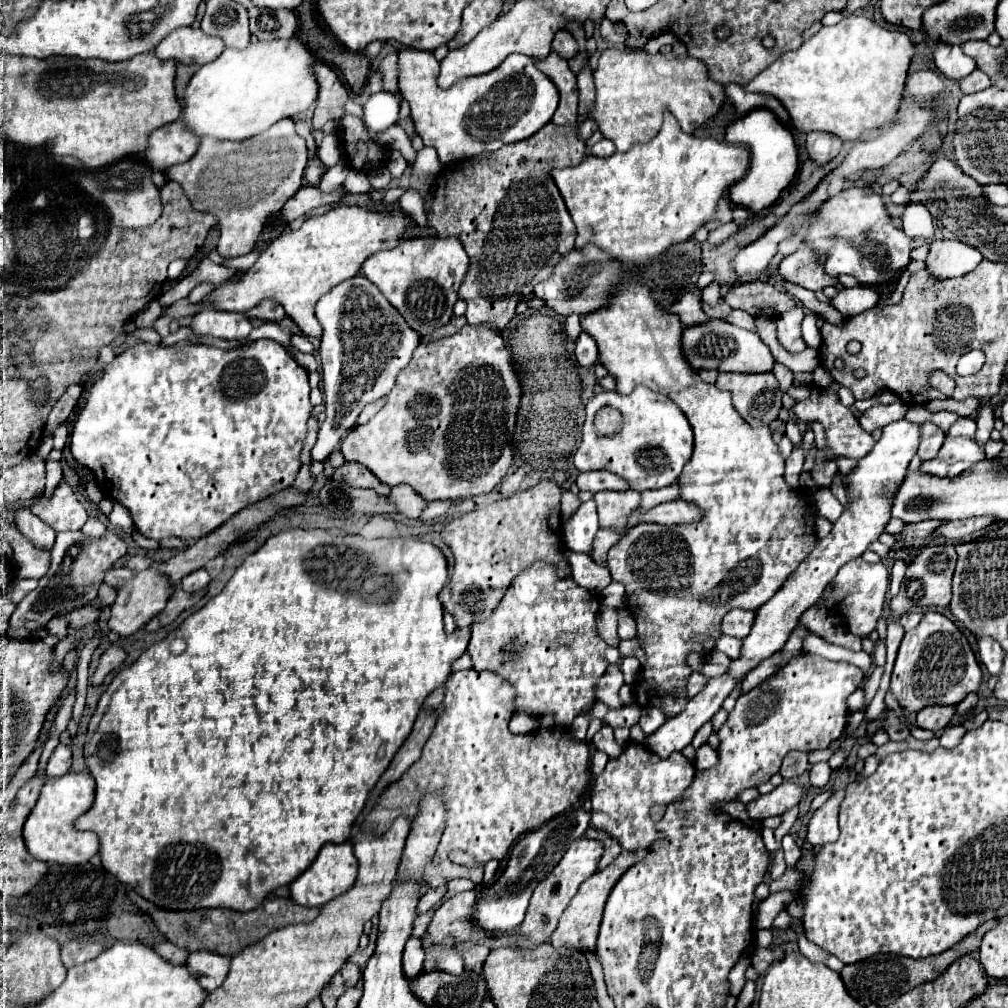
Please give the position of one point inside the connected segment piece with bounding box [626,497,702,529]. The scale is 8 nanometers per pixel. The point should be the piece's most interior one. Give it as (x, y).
(675, 512)

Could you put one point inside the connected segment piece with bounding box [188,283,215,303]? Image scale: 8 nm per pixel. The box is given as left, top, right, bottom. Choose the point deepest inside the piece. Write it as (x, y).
(197, 294)

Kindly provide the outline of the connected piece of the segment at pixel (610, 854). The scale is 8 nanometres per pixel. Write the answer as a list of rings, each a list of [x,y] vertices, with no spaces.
[[[588,827],[587,831],[584,834],[584,837],[594,838],[602,841],[602,845],[604,845],[604,853],[602,853],[602,859],[600,859],[600,865],[598,865],[600,869],[608,867],[608,865],[610,865],[610,863],[616,859],[616,855],[622,851],[620,843],[618,843],[614,837],[606,835],[604,831],[598,831],[598,829]]]

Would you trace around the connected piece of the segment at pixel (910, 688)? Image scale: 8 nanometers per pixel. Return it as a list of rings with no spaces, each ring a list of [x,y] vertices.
[[[928,611],[920,625],[908,631],[900,643],[890,693],[904,711],[918,713],[926,705],[958,705],[968,693],[978,691],[980,683],[982,669],[962,631],[948,617]]]

